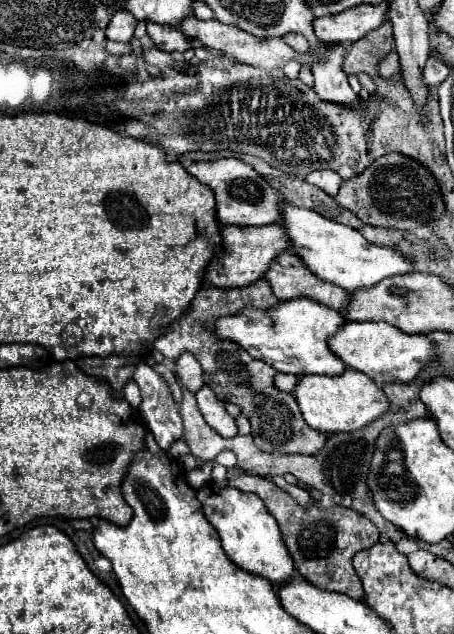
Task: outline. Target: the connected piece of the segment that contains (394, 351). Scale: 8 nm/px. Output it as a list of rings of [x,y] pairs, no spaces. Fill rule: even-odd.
[[[346,321],[342,329],[338,329],[332,337],[328,337],[328,345],[336,353],[336,357],[344,361],[346,367],[352,367],[368,375],[380,387],[388,381],[408,383],[420,373],[420,369],[436,363],[434,341],[430,341],[426,335],[408,335],[388,323]]]

